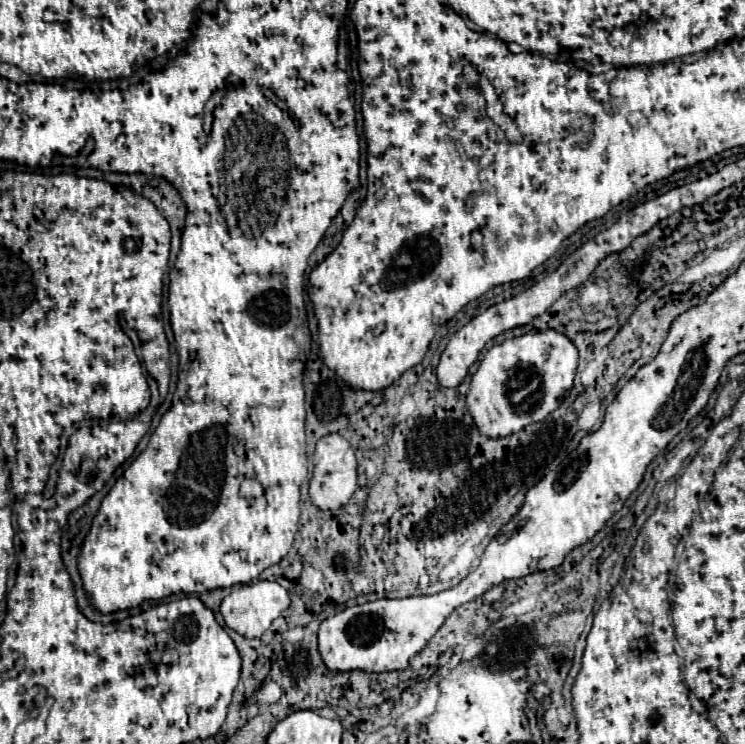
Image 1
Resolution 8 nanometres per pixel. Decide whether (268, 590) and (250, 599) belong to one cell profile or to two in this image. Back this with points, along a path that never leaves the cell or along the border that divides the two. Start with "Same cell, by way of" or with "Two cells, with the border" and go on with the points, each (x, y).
Same cell, by way of (259, 598)

